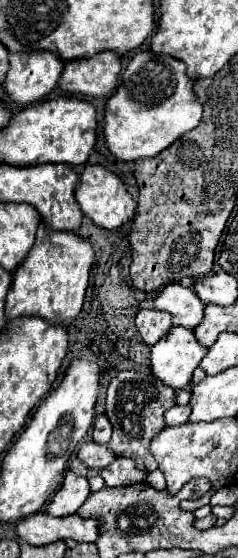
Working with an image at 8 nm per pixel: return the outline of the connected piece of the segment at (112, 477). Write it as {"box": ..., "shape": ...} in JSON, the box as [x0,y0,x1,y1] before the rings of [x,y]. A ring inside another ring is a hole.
{"box":[101,461,147,487],"shape":[[[113,461],[109,467],[105,467],[101,471],[101,477],[105,479],[107,485],[119,487],[119,485],[141,483],[141,481],[145,481],[147,473],[139,471],[133,461]]]}

